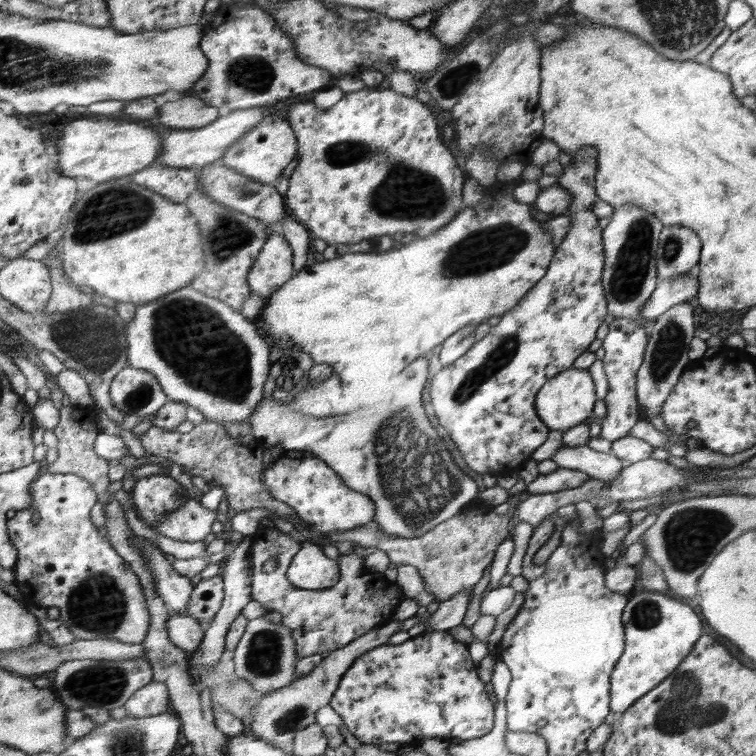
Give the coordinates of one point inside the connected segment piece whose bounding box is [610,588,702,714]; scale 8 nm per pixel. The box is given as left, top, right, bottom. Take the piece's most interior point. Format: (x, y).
(660, 632)

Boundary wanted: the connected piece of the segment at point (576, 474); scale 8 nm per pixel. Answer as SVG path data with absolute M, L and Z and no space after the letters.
M558 467L554 472L538 475L536 479L524 486L524 496L544 494L576 488L590 479L581 470Z

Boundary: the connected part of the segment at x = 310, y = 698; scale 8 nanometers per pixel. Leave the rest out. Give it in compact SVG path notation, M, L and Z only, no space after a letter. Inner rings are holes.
M394 620L377 630L370 630L369 634L362 634L361 638L352 641L349 646L325 654L322 662L310 674L292 682L287 688L280 688L280 690L269 692L268 695L262 697L260 703L253 708L253 719L250 724L253 735L264 741L270 741L278 747L290 748L294 735L306 726L315 723L316 711L330 705L340 680L342 680L342 675L350 669L353 662L362 654L378 646L386 645L394 634L401 631L402 623Z

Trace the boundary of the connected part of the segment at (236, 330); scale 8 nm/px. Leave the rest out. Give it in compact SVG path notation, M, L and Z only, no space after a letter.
M186 286L186 290L166 294L166 298L158 298L158 302L138 306L125 334L128 338L128 366L154 374L169 401L193 406L206 416L207 421L220 426L226 422L248 421L264 398L264 383L270 370L270 348L258 336L254 322L220 299Z

